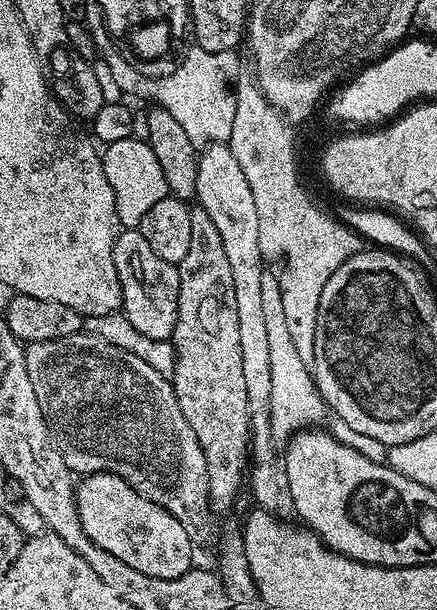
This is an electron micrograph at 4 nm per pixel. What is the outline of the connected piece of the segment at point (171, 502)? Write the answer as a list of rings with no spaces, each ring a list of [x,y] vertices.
[[[79,332],[63,338],[32,342],[25,347],[25,351],[28,377],[32,379],[32,389],[36,391],[36,401],[40,403],[40,412],[44,412],[44,420],[48,424],[48,432],[52,436],[54,446],[60,452],[60,456],[64,456],[64,464],[68,464],[68,468],[78,476],[118,474],[128,484],[132,484],[132,488],[136,488],[136,492],[140,492],[140,496],[152,500],[152,504],[156,504],[160,509],[176,516],[176,520],[180,520],[180,524],[184,524],[184,532],[188,532],[188,536],[193,542],[202,544],[210,537],[211,541],[215,537],[216,526],[214,530],[213,516],[215,517],[215,515],[212,513],[210,504],[208,470],[204,464],[204,452],[200,448],[200,440],[196,440],[196,432],[192,432],[188,420],[184,420],[184,412],[180,412],[180,404],[176,400],[173,381],[167,375],[156,372],[156,368],[152,368],[152,364],[144,364],[144,360],[140,356],[136,356],[132,352],[124,352],[124,348],[116,348],[116,344],[108,344],[100,336],[89,332]]]

